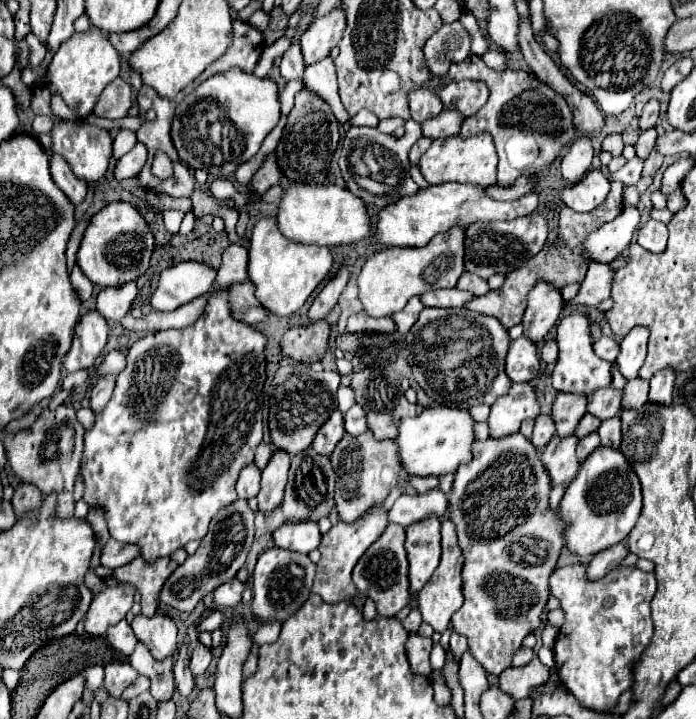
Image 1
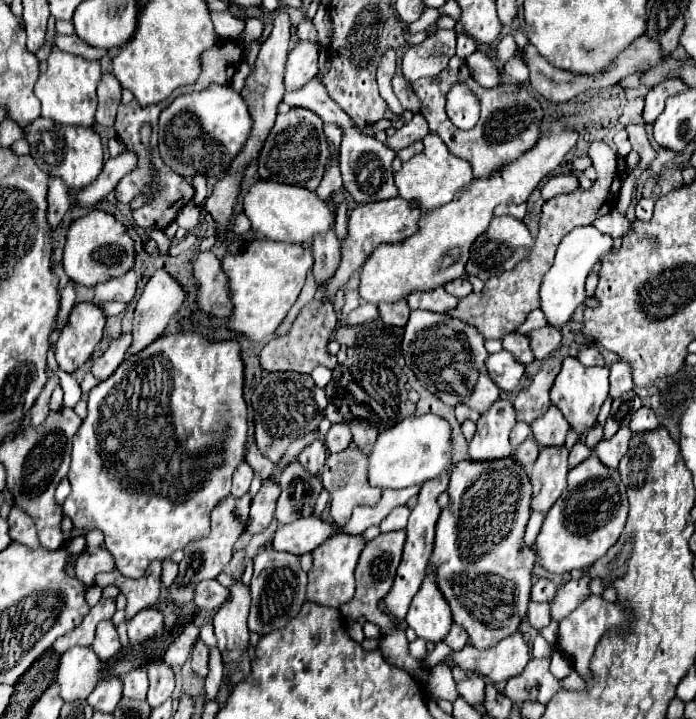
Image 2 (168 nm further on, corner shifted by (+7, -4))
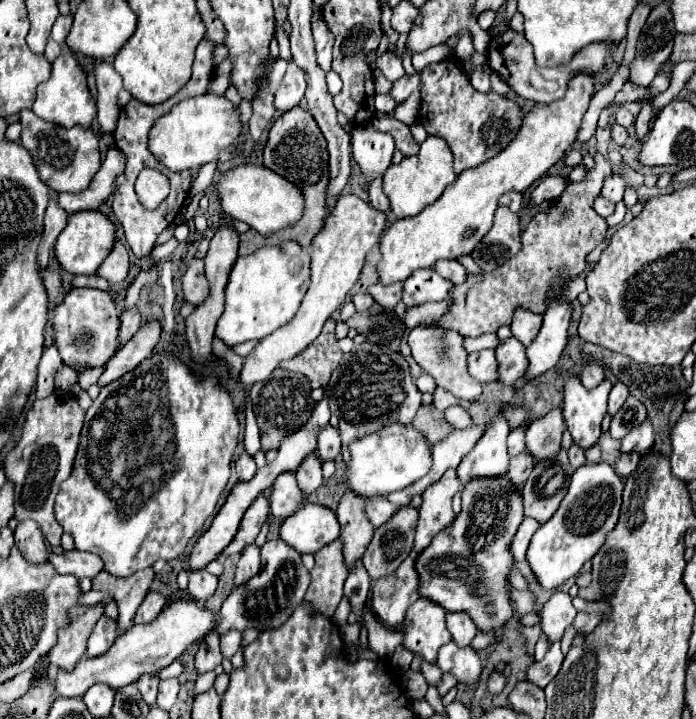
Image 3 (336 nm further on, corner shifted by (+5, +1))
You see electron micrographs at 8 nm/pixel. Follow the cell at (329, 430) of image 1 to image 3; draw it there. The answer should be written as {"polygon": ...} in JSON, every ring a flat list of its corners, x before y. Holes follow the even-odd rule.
{"polygon":[[312,453,302,461,302,465,296,471,298,485,306,495,312,495,322,485,322,467,320,465,322,465,320,459,316,457,316,453]]}

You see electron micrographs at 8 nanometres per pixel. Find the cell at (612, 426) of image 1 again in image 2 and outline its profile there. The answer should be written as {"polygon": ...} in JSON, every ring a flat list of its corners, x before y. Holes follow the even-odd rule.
{"polygon":[[620,428,614,438,610,440,602,440,596,446,596,456,608,466,608,468,618,468,618,462,626,456,628,452,628,442,632,438,632,432,628,428]]}

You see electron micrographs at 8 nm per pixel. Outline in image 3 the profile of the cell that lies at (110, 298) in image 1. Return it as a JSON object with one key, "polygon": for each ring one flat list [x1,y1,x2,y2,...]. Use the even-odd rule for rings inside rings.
{"polygon":[[116,243,116,247,112,249,112,253,106,257,104,265,100,265,98,275,104,277,108,283,124,283,128,277,128,251,122,243]]}

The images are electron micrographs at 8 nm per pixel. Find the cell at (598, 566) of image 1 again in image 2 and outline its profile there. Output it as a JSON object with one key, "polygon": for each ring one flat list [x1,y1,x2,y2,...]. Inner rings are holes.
{"polygon":[[584,576,580,580,570,580,558,588,554,600,550,602,550,614,556,622,568,618,570,612,574,612,576,606,582,604,590,596,588,582,590,582,590,578]]}

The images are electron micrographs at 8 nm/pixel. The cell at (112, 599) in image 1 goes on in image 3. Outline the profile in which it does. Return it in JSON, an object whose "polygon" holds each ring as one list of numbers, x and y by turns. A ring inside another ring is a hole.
{"polygon":[[96,603,90,607,74,607,70,611,72,623,66,629,58,631,58,643,50,649,48,659,60,669,70,671,76,661,86,653,88,637,96,625,96,621,104,615,104,605]]}

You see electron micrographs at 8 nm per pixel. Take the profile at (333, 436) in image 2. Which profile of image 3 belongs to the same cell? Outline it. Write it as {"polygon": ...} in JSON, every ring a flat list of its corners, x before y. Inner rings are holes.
{"polygon":[[326,425,320,435,318,435,318,447,316,447,316,453,322,461,328,461,328,459,334,459,336,455,340,455,340,449,342,449,342,441,340,441,340,431,338,427,332,427,332,425]]}

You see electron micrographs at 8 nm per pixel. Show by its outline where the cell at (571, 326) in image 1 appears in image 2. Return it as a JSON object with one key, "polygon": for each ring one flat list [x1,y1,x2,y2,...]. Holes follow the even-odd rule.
{"polygon":[[566,358,560,374,556,376,556,382,550,390,552,404,560,408,564,418,570,422,570,428,580,436,584,436,598,422,600,406,608,398,608,374,610,374,610,370,606,366,584,368,576,358]]}

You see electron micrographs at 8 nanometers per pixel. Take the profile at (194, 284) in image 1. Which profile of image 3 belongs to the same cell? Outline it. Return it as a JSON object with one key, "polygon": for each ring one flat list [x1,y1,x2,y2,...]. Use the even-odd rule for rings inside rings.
{"polygon":[[150,319,146,325,142,325,138,333,124,347,120,347,114,353,114,357,106,363,106,371,102,373,98,385,102,387,120,379,124,373,132,371,140,361,144,361,158,345,160,333,162,333,160,319]]}

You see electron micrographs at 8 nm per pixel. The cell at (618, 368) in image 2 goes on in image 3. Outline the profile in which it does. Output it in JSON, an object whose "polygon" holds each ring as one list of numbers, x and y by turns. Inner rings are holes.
{"polygon":[[616,381,616,385,610,391,610,397,608,397,608,413,614,415,624,405,626,397,628,397,628,387,622,381]]}

